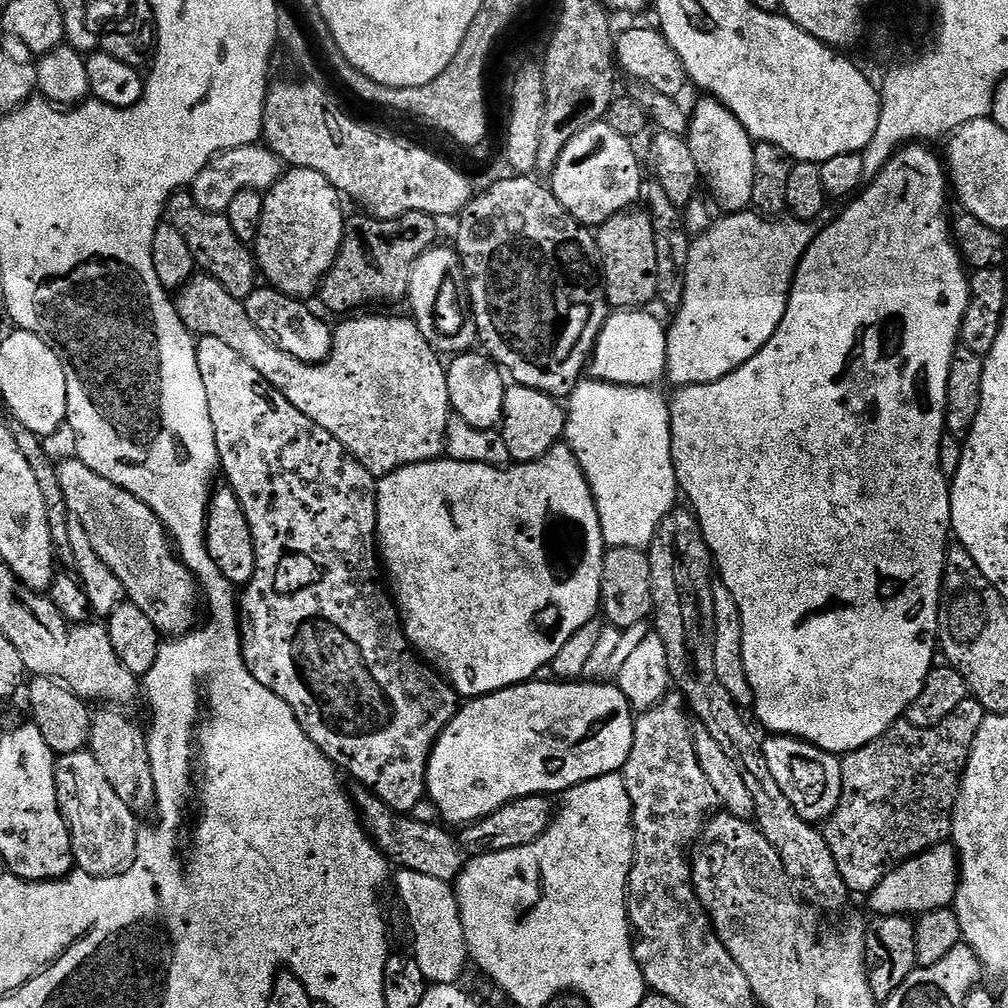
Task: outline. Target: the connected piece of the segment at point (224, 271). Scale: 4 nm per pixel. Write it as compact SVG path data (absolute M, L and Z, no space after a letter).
M177 194L168 204L167 215L185 238L190 253L193 255L197 269L203 275L213 276L234 298L244 301L258 286L258 265L253 249L243 244L234 234L234 226L230 226L227 215L219 212L207 212L199 208L188 194Z

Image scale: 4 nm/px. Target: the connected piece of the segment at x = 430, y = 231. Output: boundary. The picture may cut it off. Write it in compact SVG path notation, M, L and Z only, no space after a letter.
M411 212L393 220L377 220L371 214L349 215L344 226L344 241L340 247L338 258L331 270L324 275L320 285L318 299L332 312L352 314L364 310L367 304L380 304L383 300L401 300L408 295L408 287L412 281L412 271L420 256L426 254L437 243L437 217L427 216L421 212Z

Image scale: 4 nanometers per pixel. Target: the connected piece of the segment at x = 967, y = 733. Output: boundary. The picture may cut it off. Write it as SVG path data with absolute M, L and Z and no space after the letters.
M969 698L938 726L919 728L907 718L901 718L889 726L881 736L874 738L866 746L847 753L841 759L842 798L828 819L823 821L822 831L834 862L838 862L838 874L846 882L849 893L864 892L870 894L898 864L903 864L911 856L922 854L935 844L943 844L952 834L952 811L956 808L956 799L960 793L960 779L968 765L970 750L985 718L983 704L975 698Z

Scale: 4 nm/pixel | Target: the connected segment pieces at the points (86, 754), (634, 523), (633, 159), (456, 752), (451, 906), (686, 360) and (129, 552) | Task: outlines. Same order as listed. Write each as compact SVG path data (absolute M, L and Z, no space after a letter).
M88 750L60 756L56 765L56 789L58 790L58 806L70 830L75 867L91 876L115 876L116 873L124 871L136 859L141 825L136 824L137 813L132 812L130 806L126 806L126 802L118 798L114 786L106 782L106 774L102 771L102 766L98 766L98 758L94 758Z
M585 378L581 380L580 385L575 388L572 395L566 400L566 419L564 421L563 439L568 447L574 450L578 462L588 479L588 485L592 491L592 497L598 510L598 518L602 526L604 543L608 548L642 548L647 549L651 544L662 518L670 514L672 509L678 504L678 485L676 483L676 467L672 461L672 419L668 416L669 401L662 393L656 392L655 387L635 388L629 384L607 384L601 380Z
M607 122L586 126L570 142L566 142L566 150L562 150L562 158L558 158L555 168L550 173L550 187L553 194L562 202L562 206L576 221L585 226L599 226L614 218L619 212L629 211L632 204L641 199L646 176L640 173L640 160L632 149L633 141L614 130Z
M529 682L526 684L515 684L512 688L507 688L501 692L491 692L488 696L478 696L467 701L468 704L457 711L456 716L450 721L446 730L436 740L435 747L428 759L428 782L426 785L426 796L430 801L436 803L436 808L440 811L439 819L445 825L460 824L467 826L475 824L477 820L486 818L494 814L502 806L512 803L518 798L527 796L539 796L541 794L563 794L569 788L578 786L587 780L593 780L599 776L605 776L611 772L619 773L624 767L626 758L630 758L630 750L634 746L634 730L636 729L636 716L632 711L630 702L626 694L612 682L609 684L580 684L584 682L552 682L556 684L536 684L540 682Z
M409 868L399 869L395 873L396 890L406 910L412 936L414 938L413 955L422 969L422 974L433 984L457 984L462 980L464 970L470 960L465 930L461 922L459 897L455 889L438 878L428 874L419 874Z
M756 210L724 214L719 218L720 221L717 219L692 241L690 262L686 266L686 294L682 294L682 302L673 315L676 317L666 328L666 376L676 386L718 382L750 362L774 338L774 330L778 330L778 322L786 314L788 294L798 266L817 234L811 223L795 218L769 218Z
M71 458L59 465L60 485L71 515L77 516L90 534L94 552L122 582L127 599L162 634L187 634L197 627L196 603L201 603L202 593L191 570L177 558L178 553L164 524L134 494L122 486L114 486L110 478L94 474L79 458Z

